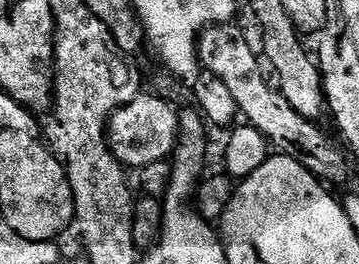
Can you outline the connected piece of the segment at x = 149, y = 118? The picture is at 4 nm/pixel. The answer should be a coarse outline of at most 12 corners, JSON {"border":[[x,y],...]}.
{"border":[[140,95],[111,116],[111,150],[140,171],[168,160],[180,114]]}

